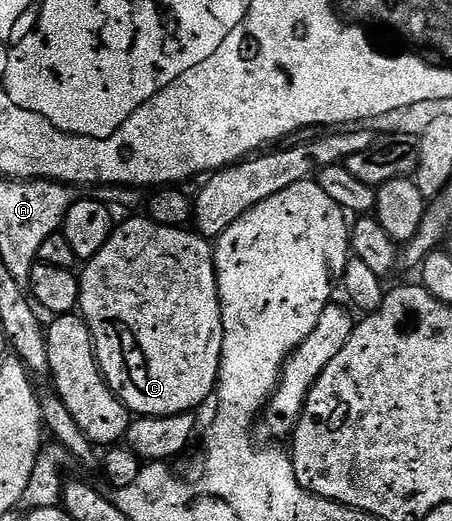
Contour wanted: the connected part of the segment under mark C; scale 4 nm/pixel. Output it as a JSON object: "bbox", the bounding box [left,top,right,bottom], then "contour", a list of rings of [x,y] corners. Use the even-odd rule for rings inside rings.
{"bbox":[79,215,223,417],"contour":[[[141,215],[122,225],[120,222],[107,243],[84,265],[85,270],[79,273],[79,313],[89,329],[105,384],[130,414],[170,417],[176,413],[193,413],[208,397],[210,400],[217,387],[223,343],[213,245],[196,231],[163,227]]]}

